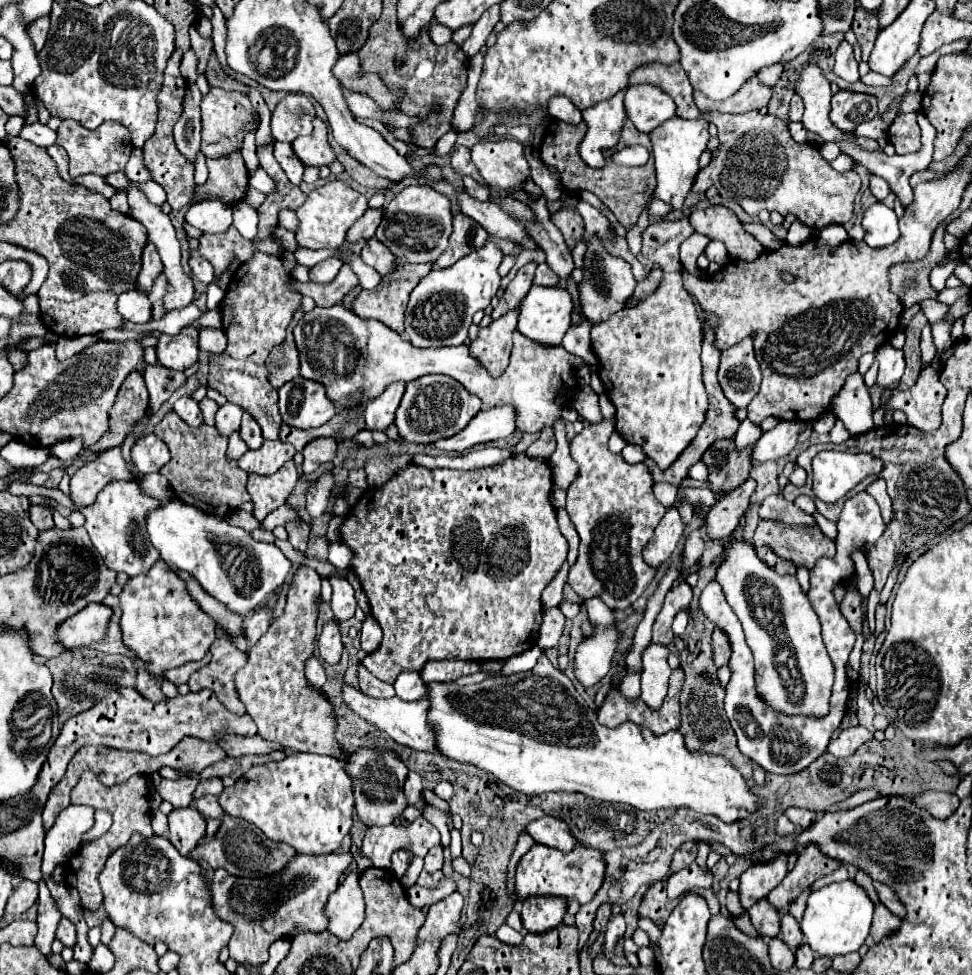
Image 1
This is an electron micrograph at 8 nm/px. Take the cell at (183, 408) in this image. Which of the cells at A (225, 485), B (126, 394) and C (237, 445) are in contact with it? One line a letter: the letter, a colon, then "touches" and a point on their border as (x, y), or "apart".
A: touches (185, 420)
B: apart
C: apart

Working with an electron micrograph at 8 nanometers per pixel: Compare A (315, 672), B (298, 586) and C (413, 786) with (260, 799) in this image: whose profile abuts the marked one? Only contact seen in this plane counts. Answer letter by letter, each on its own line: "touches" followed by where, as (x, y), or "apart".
A: apart
B: touches (319, 753)
C: apart

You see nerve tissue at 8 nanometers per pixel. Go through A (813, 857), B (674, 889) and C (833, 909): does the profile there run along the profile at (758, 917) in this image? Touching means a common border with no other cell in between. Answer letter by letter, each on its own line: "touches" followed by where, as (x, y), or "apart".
A: touches (774, 905)
B: apart
C: apart

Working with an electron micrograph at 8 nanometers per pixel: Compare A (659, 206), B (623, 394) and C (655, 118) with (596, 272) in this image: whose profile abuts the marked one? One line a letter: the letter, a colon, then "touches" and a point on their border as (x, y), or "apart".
A: apart
B: touches (609, 316)
C: apart

